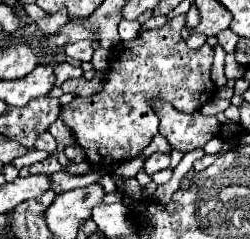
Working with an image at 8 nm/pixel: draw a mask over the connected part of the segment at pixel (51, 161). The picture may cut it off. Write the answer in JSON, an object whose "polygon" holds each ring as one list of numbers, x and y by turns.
{"polygon":[[51,154,49,158,45,158,43,162,37,162,37,164,29,166,31,174,55,174,59,170,61,170,61,164,59,164,59,160,57,160,55,154]]}

